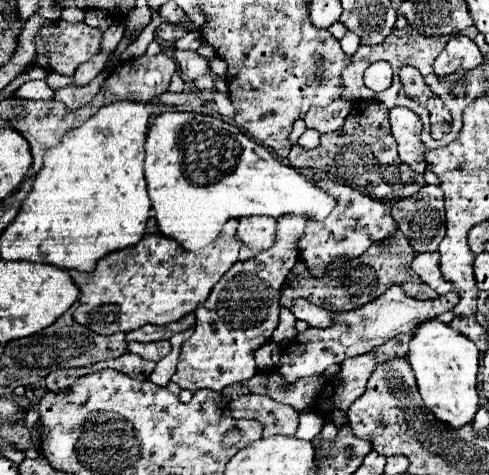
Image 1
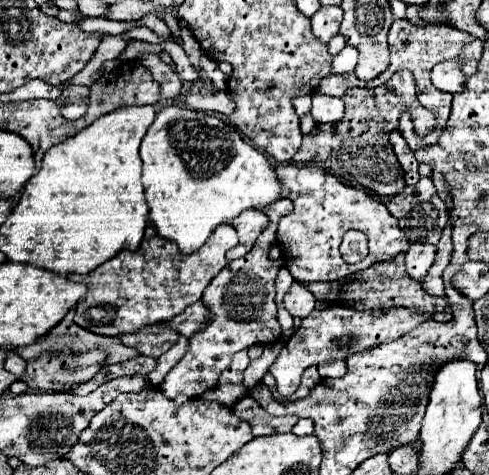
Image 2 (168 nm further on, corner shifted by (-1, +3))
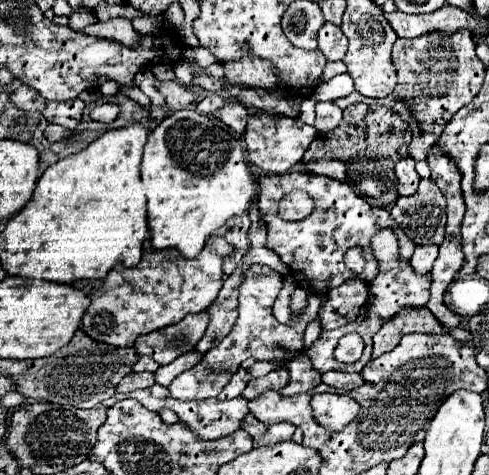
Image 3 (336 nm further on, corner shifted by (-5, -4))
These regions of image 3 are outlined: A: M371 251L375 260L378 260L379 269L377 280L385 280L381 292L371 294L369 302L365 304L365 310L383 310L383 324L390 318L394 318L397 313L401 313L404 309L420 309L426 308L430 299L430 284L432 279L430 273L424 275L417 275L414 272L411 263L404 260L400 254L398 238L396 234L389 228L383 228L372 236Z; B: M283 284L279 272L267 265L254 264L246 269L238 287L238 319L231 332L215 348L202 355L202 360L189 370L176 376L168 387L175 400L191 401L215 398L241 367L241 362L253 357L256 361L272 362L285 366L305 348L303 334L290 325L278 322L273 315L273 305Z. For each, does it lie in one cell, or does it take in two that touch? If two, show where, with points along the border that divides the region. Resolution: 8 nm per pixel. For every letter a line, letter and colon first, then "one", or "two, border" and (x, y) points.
A: one
B: one

